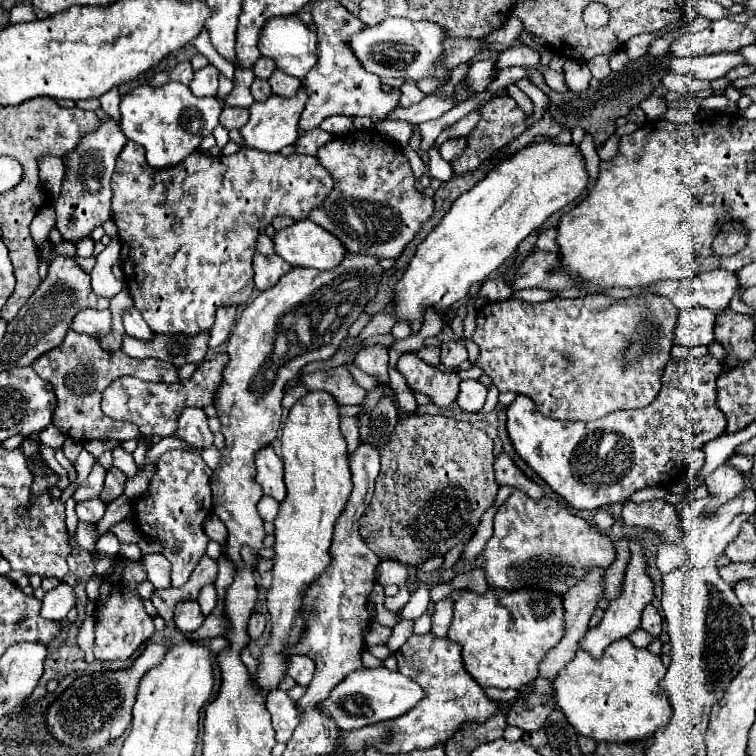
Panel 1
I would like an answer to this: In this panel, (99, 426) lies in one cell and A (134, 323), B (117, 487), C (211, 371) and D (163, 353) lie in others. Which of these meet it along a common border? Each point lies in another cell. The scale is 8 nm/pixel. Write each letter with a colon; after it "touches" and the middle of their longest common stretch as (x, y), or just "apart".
A: apart
B: apart
C: touches (139, 379)
D: touches (164, 361)

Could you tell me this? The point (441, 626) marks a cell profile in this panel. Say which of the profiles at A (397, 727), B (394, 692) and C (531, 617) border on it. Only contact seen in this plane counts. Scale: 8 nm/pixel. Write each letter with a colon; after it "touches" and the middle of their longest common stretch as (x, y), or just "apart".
A: touches (437, 636)
B: apart
C: touches (452, 616)

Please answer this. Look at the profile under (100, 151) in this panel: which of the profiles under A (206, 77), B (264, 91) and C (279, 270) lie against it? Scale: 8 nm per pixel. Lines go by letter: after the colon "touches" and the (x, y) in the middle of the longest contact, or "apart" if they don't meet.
A: apart
B: apart
C: apart

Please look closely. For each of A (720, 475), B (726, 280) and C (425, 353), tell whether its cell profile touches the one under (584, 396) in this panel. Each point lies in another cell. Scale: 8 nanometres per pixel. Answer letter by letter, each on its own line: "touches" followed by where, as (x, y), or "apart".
A: apart
B: touches (668, 299)
C: apart

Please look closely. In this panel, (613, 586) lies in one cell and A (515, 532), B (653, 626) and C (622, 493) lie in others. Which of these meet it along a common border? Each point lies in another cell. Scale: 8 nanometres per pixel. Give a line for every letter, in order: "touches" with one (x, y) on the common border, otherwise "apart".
A: touches (615, 556)
B: apart
C: apart

